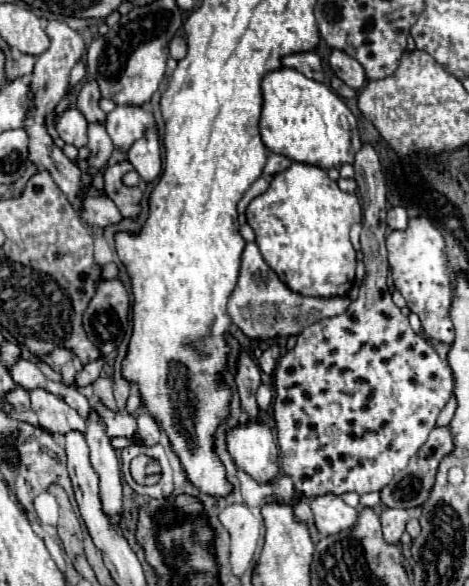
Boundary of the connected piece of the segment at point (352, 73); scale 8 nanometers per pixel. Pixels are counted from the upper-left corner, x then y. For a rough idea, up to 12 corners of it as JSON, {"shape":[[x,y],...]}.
{"shape":[[333,49],[329,67],[351,89],[365,87],[357,59]]}

